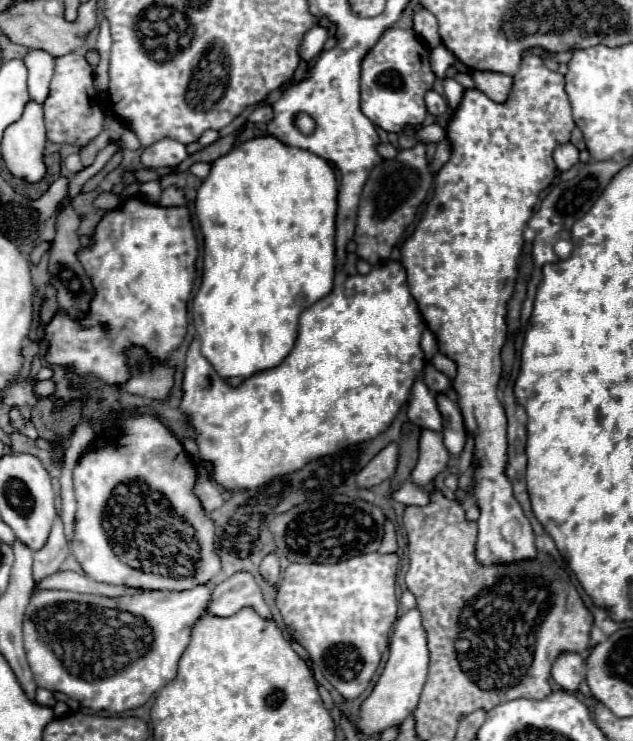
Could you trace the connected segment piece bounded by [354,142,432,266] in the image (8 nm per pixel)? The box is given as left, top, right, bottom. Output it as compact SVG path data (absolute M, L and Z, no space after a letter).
M418 142L410 150L400 150L396 158L384 160L370 172L370 178L364 186L360 208L358 208L358 224L356 224L356 254L370 262L372 266L380 260L388 258L392 248L404 234L404 228L414 222L416 210L420 202L426 198L432 186L432 174L428 172L426 160L426 144Z

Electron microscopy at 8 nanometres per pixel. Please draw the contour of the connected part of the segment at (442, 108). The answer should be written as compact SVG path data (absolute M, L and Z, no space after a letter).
M430 90L430 92L426 92L426 108L428 108L430 114L442 116L448 110L448 102L446 102L444 96L440 96L434 90Z

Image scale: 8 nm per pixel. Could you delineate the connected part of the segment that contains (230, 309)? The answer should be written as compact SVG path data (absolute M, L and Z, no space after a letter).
M272 136L264 138L254 138L248 140L236 148L232 148L226 156L218 158L212 164L212 170L208 178L202 182L198 188L196 196L196 216L200 230L204 234L204 266L202 266L202 284L192 300L192 320L196 326L196 332L202 342L202 354L208 358L208 362L214 366L218 376L228 384L228 386L238 386L246 378L276 368L292 350L294 340L296 340L296 330L298 330L298 316L304 308L310 304L318 302L320 298L328 296L334 286L334 274L336 274L336 260L334 260L334 218L336 218L336 194L338 194L338 184L334 178L332 168L328 166L326 160L314 156L312 152L306 152L302 148L292 148L286 144L278 144Z

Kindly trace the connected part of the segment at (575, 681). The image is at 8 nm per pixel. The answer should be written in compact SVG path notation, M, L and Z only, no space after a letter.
M562 652L552 664L552 678L568 692L576 692L584 678L584 658L576 652Z

